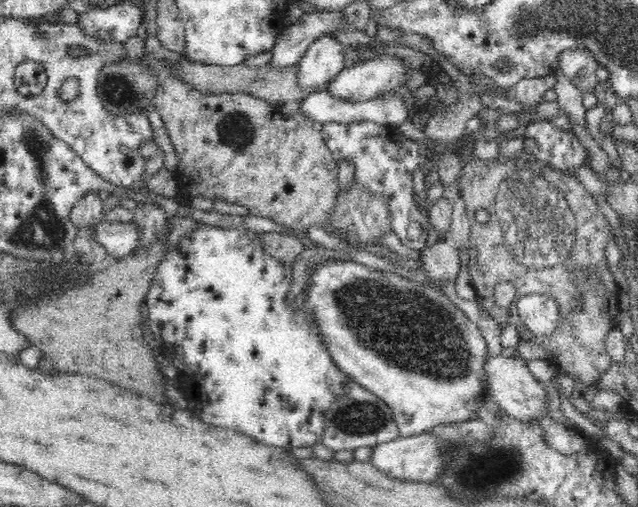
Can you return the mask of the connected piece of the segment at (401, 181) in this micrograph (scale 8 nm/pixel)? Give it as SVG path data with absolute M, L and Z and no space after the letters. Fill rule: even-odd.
M361 121L354 123L326 122L323 124L322 135L337 164L342 160L354 162L356 173L355 180L365 190L377 194L377 196L391 196L391 221L392 226L401 243L413 249L424 248L429 243L430 221L425 211L418 212L413 192L414 172L420 169L427 170L431 160L430 151L425 142L414 142L403 136L396 128L388 125L384 127L373 121ZM410 222L419 222L422 226L422 234L413 240L406 235L406 229Z

